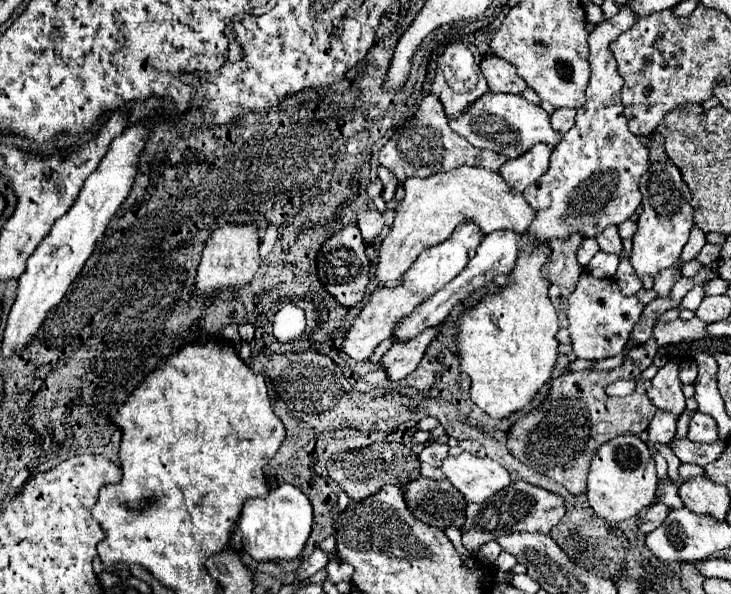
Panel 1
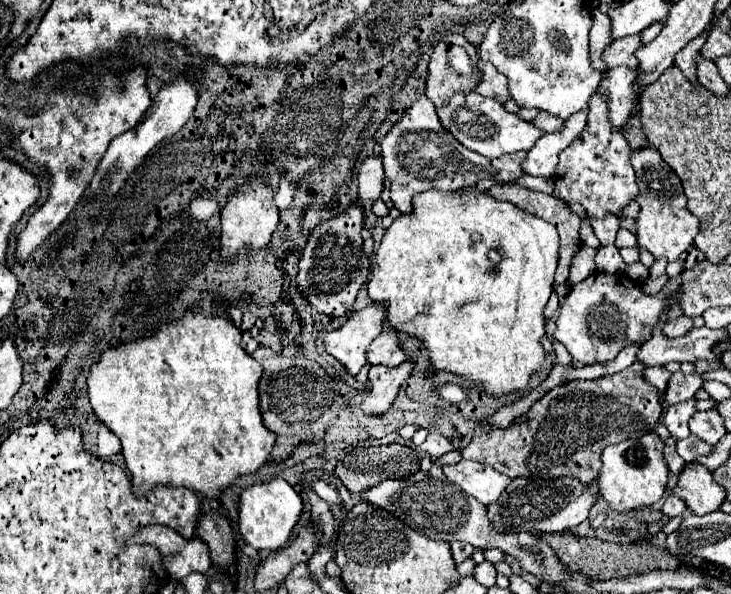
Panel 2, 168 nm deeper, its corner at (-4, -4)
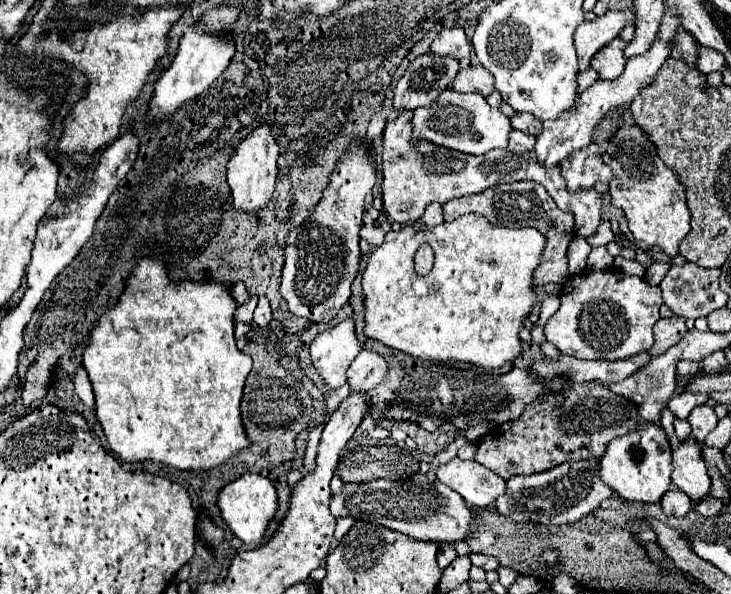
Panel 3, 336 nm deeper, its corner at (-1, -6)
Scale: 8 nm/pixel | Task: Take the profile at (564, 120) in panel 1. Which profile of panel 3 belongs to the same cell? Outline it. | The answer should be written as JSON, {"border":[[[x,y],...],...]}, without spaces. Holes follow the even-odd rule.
{"border":[[[515,114],[511,118],[511,126],[515,130],[521,130],[521,132],[529,134],[529,136],[537,136],[541,132],[541,124],[531,114]]]}

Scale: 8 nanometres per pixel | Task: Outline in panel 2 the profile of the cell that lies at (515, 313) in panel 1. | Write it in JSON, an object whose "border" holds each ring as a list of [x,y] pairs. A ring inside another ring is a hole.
{"border":[[[428,190],[422,194],[416,194],[414,198],[414,212],[410,216],[400,216],[392,222],[392,226],[384,232],[382,242],[374,254],[372,260],[372,272],[368,280],[368,296],[374,302],[382,302],[386,310],[386,320],[390,322],[392,328],[398,332],[404,332],[416,340],[422,342],[422,346],[430,352],[430,364],[436,366],[438,370],[446,370],[452,374],[458,374],[466,380],[472,380],[476,384],[484,384],[484,390],[492,396],[498,398],[502,394],[518,392],[524,390],[530,382],[530,376],[534,370],[538,370],[544,362],[544,348],[540,346],[540,338],[544,336],[544,326],[546,320],[542,316],[546,302],[552,294],[552,284],[554,284],[554,270],[558,262],[558,232],[552,224],[544,222],[538,216],[526,214],[524,210],[516,208],[510,202],[498,202],[486,194],[486,190],[476,190],[476,192],[442,192],[442,190]],[[496,250],[500,252],[502,260],[498,264],[492,264],[488,260],[488,252]]]}

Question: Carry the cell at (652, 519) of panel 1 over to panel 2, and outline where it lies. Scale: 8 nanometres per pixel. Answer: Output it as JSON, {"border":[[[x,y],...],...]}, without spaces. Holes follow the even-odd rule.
{"border":[[[670,494],[662,506],[662,512],[668,516],[668,518],[674,518],[674,516],[682,516],[684,512],[688,510],[688,506],[684,504],[684,500],[680,500],[676,494]]]}

